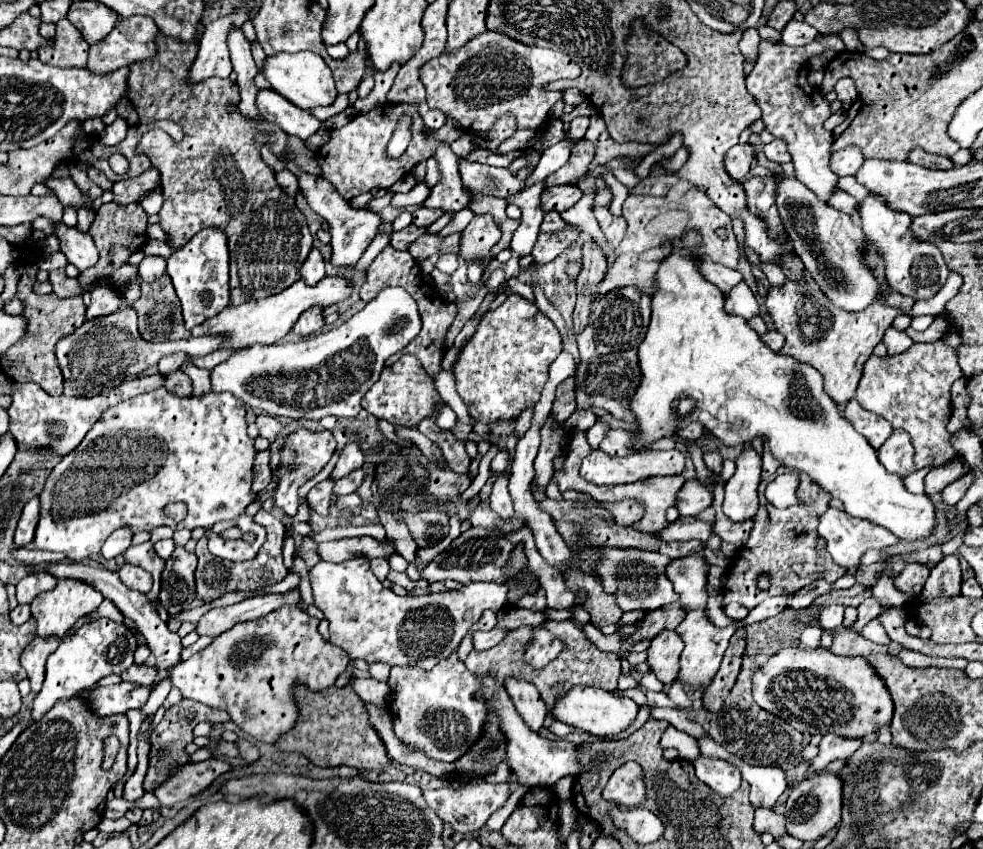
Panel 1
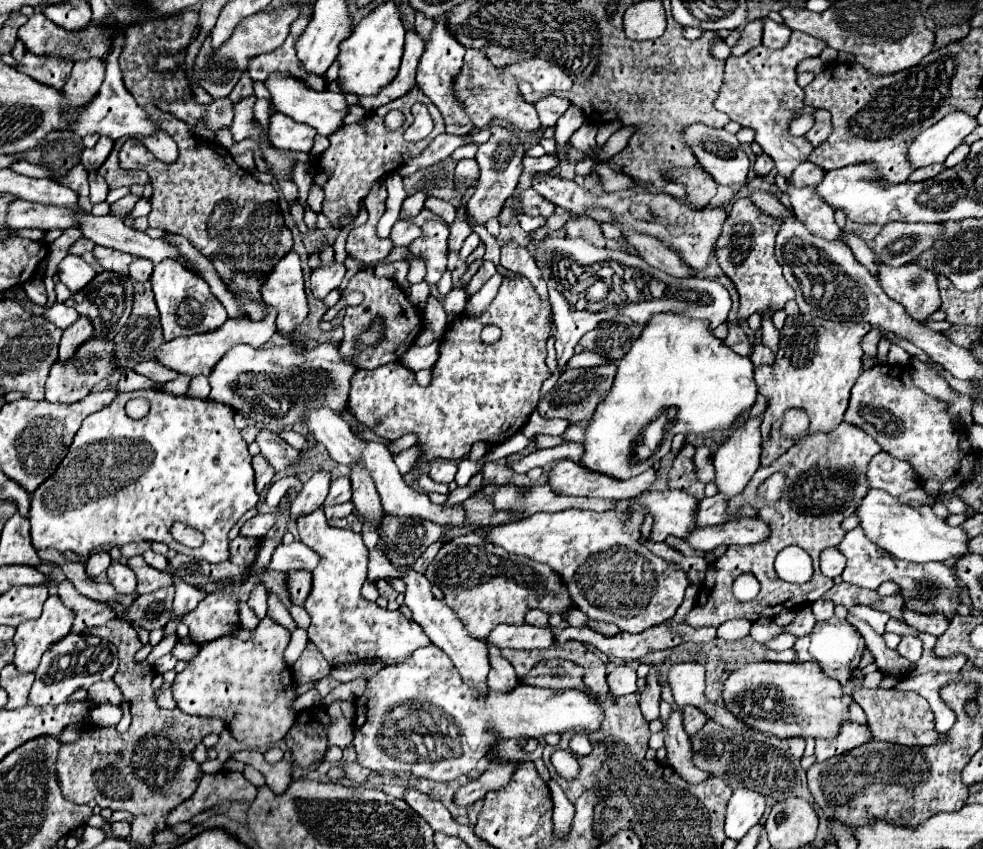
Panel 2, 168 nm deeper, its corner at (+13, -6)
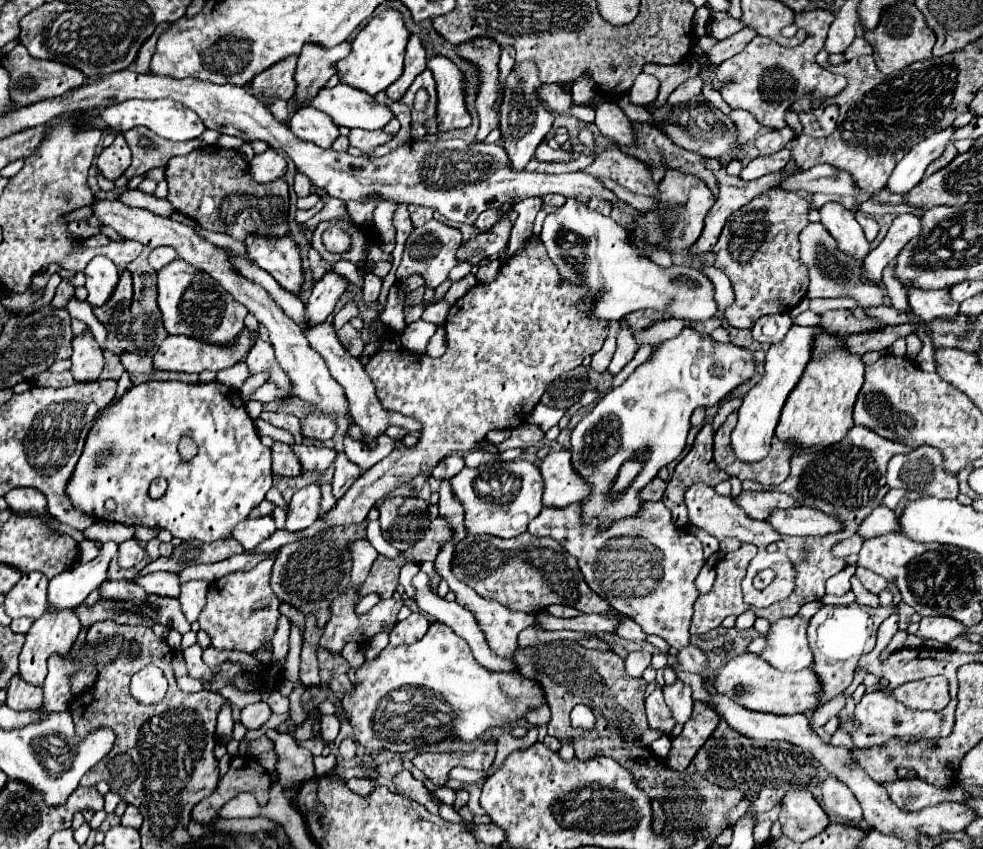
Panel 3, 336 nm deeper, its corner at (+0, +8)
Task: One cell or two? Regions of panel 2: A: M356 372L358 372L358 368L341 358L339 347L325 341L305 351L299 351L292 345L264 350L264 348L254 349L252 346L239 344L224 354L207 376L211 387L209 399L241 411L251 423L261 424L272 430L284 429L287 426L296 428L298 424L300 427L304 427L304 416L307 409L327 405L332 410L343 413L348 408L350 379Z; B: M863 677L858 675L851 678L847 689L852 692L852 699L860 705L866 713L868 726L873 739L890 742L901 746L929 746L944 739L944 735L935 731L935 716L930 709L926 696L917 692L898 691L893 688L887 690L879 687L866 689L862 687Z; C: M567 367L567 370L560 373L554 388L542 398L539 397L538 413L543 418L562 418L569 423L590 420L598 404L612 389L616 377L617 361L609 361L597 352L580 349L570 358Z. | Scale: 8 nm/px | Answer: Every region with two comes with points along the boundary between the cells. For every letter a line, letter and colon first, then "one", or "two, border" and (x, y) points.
A: one
B: one
C: two, border (608, 360), (597, 366), (568, 368)

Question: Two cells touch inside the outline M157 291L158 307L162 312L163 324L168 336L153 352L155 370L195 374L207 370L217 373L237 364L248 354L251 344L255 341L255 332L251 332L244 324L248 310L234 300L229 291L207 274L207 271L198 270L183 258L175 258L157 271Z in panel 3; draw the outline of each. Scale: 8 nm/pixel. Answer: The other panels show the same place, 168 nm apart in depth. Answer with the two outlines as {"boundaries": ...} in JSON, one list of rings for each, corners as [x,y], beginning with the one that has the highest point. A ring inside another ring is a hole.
{"boundaries":[[[[175,258],[157,271],[158,307],[168,335],[183,334],[210,343],[233,343],[244,330],[248,310],[221,286],[220,282],[198,270],[183,258]]],[[[244,328],[233,343],[204,342],[199,338],[192,338],[183,334],[168,335],[158,346],[158,349],[153,352],[154,369],[157,371],[168,370],[195,374],[205,370],[217,373],[240,362],[239,360],[248,354],[254,341],[255,332],[251,332],[249,328]]]]}

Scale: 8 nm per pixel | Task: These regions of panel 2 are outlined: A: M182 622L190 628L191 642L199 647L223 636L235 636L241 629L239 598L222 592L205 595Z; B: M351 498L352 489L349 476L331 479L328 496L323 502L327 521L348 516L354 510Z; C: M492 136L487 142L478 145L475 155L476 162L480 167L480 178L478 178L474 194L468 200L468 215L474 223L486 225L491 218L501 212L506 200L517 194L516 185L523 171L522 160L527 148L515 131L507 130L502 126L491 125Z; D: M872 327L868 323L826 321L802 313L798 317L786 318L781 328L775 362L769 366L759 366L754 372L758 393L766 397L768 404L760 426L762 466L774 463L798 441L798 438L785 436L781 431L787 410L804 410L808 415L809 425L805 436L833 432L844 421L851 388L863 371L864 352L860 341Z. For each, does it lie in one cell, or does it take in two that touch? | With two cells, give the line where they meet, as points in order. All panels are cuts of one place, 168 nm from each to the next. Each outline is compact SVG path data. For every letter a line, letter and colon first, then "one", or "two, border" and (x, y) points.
A: one
B: two, border (350, 501), (348, 500), (340, 504), (323, 505)
C: one
D: one

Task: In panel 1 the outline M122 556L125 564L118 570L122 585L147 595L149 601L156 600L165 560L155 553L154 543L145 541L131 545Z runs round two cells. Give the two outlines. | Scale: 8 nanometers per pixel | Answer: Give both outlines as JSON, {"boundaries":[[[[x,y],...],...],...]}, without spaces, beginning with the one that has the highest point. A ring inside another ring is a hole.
{"boundaries":[[[[151,541],[142,542],[142,544],[131,545],[125,553],[122,554],[125,563],[141,566],[148,570],[153,577],[152,590],[146,595],[149,601],[154,601],[158,598],[160,591],[161,576],[165,566],[165,560],[157,556],[154,549],[154,543]]],[[[125,563],[118,573],[122,585],[127,586],[130,590],[139,591],[145,595],[152,590],[153,577],[141,566]]]]}

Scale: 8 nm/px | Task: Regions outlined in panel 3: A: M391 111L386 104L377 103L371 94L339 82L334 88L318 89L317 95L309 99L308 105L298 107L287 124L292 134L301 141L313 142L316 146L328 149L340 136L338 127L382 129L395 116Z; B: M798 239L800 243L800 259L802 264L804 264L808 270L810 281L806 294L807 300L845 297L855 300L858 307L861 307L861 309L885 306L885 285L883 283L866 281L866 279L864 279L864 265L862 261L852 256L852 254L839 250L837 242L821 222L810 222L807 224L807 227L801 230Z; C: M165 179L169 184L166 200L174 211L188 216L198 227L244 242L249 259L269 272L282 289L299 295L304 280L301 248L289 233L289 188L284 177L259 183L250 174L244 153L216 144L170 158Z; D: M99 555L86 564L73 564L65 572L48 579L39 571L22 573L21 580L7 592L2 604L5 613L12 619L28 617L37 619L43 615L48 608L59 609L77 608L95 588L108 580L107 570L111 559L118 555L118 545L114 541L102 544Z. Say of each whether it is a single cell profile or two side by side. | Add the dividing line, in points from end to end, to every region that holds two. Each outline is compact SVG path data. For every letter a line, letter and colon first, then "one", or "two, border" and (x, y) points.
A: two, border (308, 105), (310, 104), (323, 111), (338, 126)
B: one
C: two, border (289, 236), (284, 235), (279, 238), (263, 239), (260, 236), (252, 235), (245, 242)
D: two, border (49, 579), (47, 586), (47, 605), (49, 607)

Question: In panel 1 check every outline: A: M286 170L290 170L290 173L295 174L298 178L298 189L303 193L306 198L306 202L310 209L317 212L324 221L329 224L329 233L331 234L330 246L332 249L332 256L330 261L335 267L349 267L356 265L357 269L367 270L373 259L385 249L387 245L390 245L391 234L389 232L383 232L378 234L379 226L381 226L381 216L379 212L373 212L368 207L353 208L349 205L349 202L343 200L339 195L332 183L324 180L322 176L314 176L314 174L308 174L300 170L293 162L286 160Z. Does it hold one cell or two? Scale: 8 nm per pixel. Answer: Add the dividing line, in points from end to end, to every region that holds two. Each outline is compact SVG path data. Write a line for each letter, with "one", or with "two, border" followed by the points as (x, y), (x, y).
A: two, border (377, 234), (366, 246), (356, 264)

